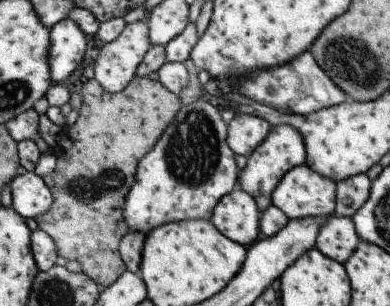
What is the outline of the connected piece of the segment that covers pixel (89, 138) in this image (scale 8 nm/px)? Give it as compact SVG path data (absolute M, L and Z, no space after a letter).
M137 74L121 92L115 94L103 90L94 78L87 80L79 93L82 103L76 121L71 126L61 128L63 139L56 143L55 149L52 149L56 165L50 175L53 180L51 208L33 219L37 224L36 228L45 231L51 237L56 254L67 261L79 262L81 272L102 289L115 282L126 270L118 253L119 241L129 230L122 217L122 208L135 180L139 158L151 150L183 104L178 95L167 90L159 81Z

